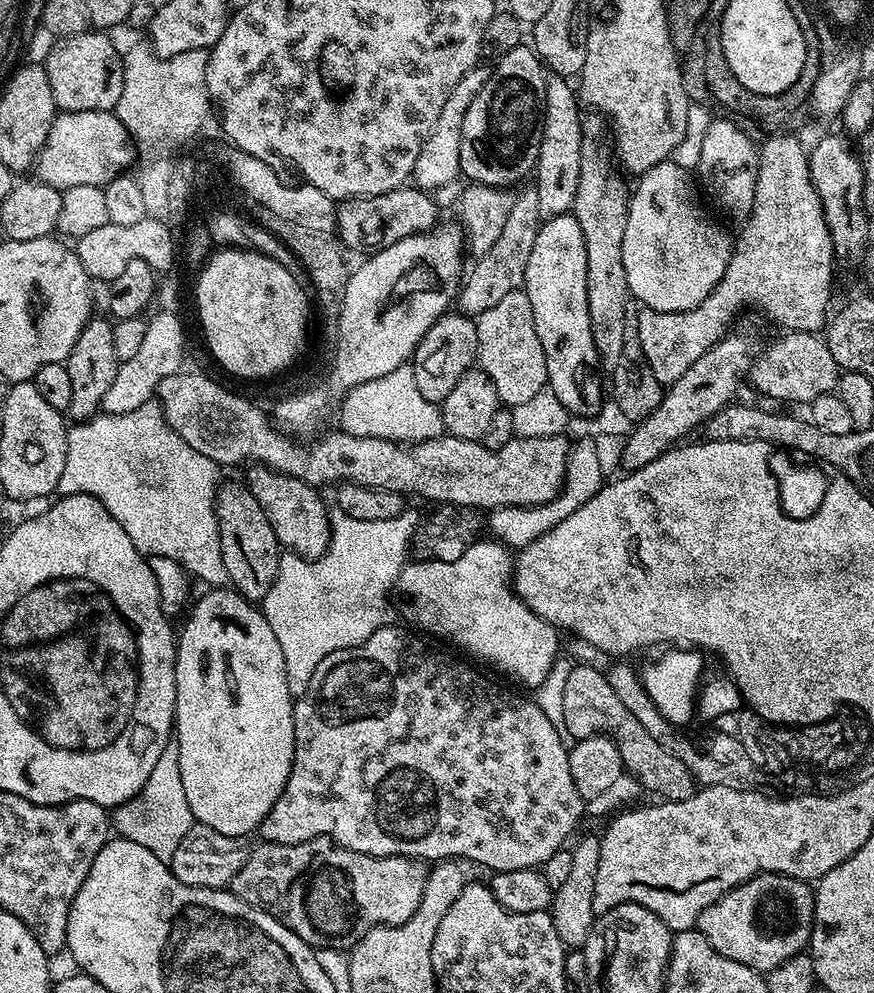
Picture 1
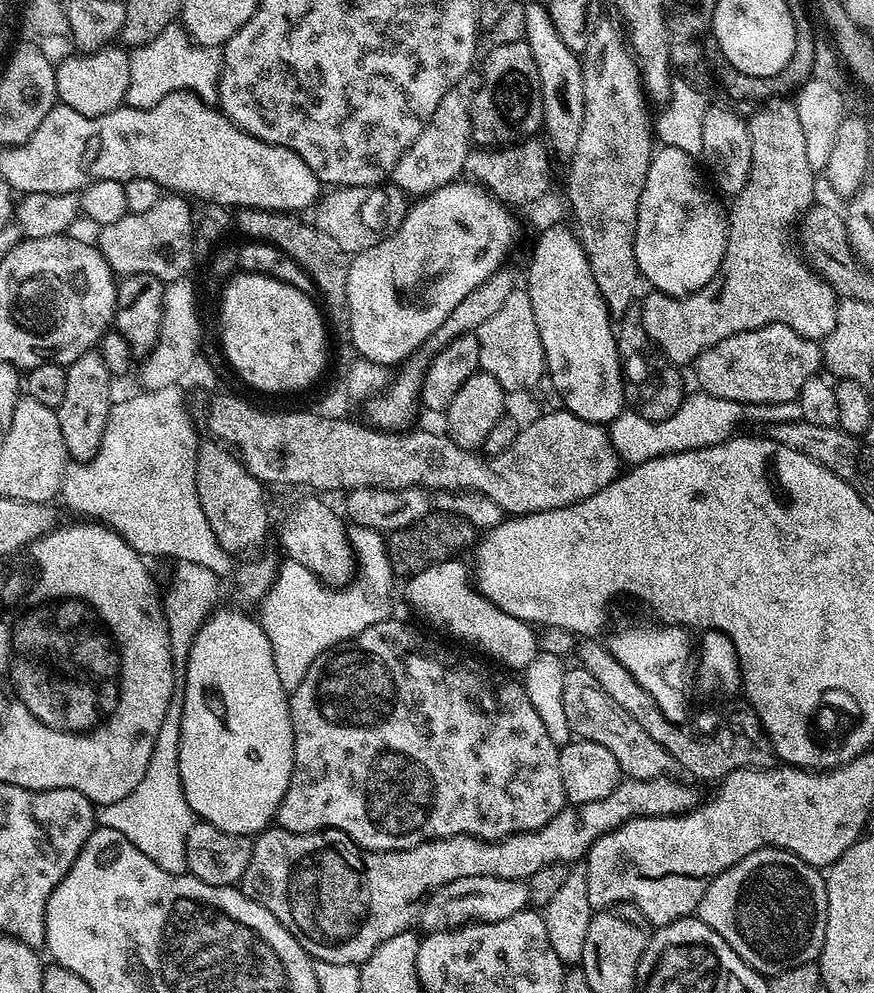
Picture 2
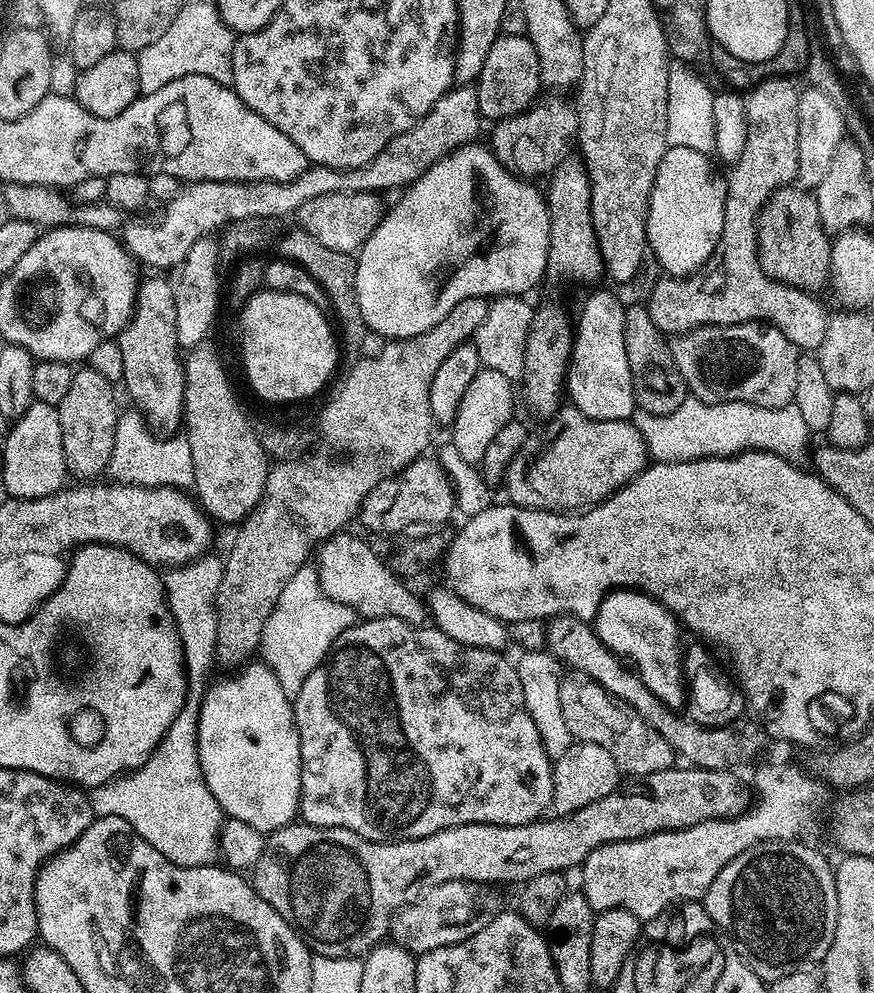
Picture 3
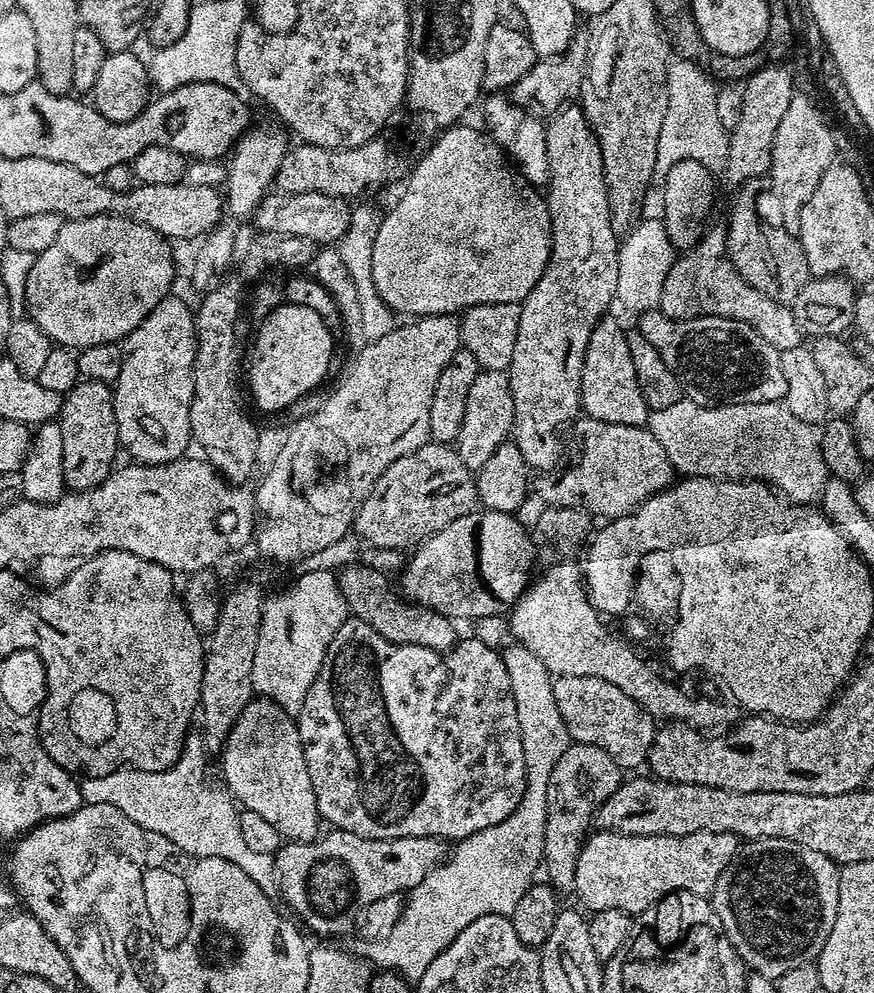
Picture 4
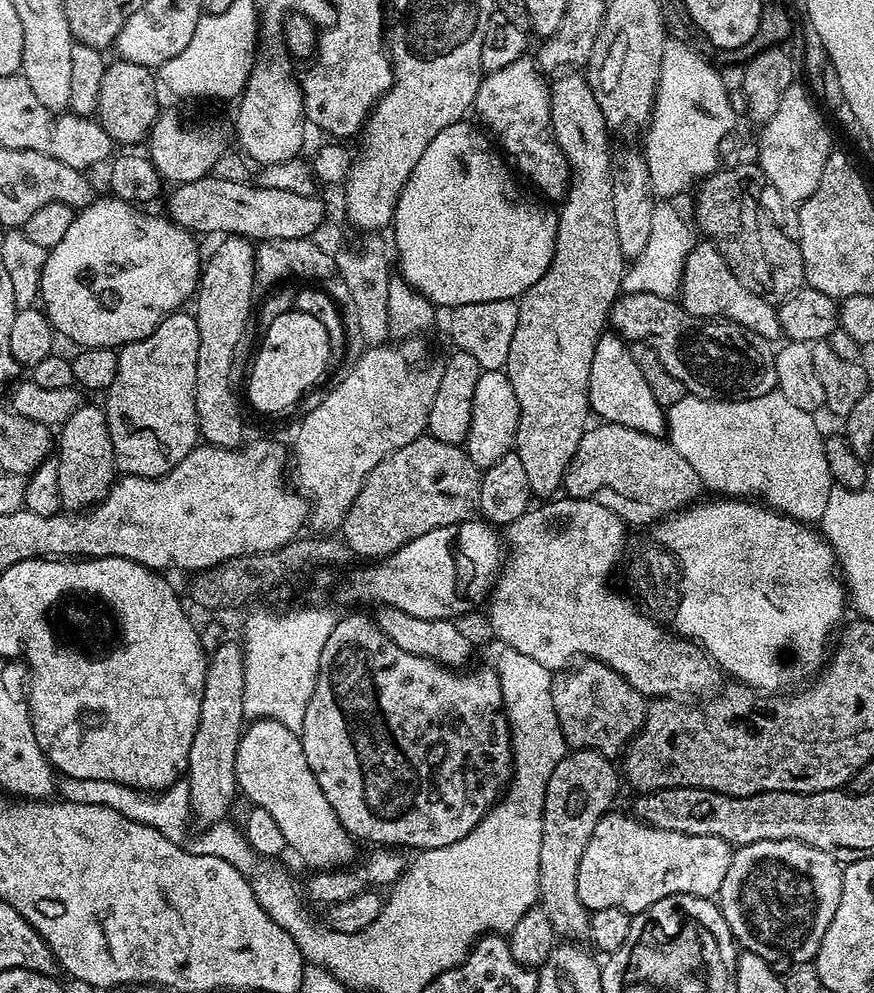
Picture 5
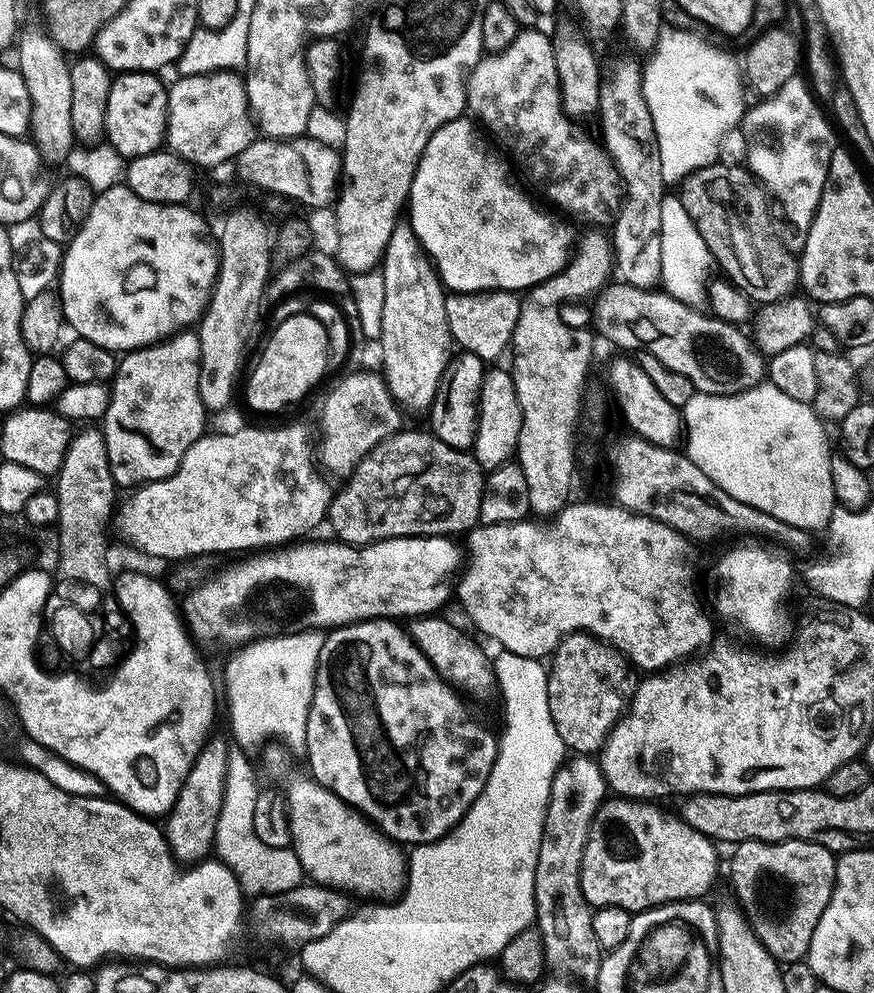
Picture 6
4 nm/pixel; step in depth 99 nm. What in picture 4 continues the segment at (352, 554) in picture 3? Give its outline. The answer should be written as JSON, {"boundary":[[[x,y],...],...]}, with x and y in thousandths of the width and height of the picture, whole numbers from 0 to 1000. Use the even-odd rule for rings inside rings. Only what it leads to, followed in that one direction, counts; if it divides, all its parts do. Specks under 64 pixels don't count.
{"boundary":[[[402,570],[388,577],[387,587],[394,604],[398,607],[399,617],[406,623],[419,626],[437,642],[452,649],[468,649],[469,651],[487,651],[492,655],[510,657],[522,652],[524,639],[523,629],[505,616],[494,612],[483,612],[466,603],[459,602],[452,595],[443,596],[439,591],[446,586],[445,581],[415,570]],[[453,600],[454,601],[453,601]],[[458,603],[458,604],[457,604]],[[518,628],[518,629],[517,629]]]}

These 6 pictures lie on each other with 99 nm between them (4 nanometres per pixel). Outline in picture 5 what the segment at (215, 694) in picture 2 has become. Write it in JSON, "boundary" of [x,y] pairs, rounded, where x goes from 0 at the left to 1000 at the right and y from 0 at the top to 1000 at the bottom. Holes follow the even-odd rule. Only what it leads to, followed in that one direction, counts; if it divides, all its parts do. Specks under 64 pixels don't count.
{"boundary":[[[293,723],[280,732],[270,759],[270,788],[292,813],[304,815],[318,828],[326,851],[362,874],[357,876],[384,876],[404,869],[408,847],[391,832],[354,775],[344,742],[323,727]]]}

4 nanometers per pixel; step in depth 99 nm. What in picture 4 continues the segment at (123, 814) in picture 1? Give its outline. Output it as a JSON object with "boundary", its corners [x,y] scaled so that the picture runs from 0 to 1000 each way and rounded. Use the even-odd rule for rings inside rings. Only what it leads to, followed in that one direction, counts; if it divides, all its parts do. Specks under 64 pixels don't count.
{"boundary":[[[220,735],[211,742],[211,754],[199,771],[184,777],[143,771],[120,781],[102,781],[90,787],[92,799],[96,810],[135,812],[149,828],[158,828],[158,832],[176,836],[176,840],[185,840],[185,844],[195,844],[195,848],[213,860],[268,868],[277,880],[286,883],[286,888],[295,891],[309,904],[315,903],[318,891],[314,862],[295,860],[281,852],[275,839],[275,818],[267,803],[255,793],[246,794],[238,787],[238,764],[232,740]]]}

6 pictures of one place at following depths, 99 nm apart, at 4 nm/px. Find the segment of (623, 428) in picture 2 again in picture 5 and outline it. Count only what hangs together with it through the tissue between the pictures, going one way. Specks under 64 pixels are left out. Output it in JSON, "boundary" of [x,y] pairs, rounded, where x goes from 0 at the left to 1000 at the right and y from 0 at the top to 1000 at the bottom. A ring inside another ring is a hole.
{"boundary":[[[785,397],[780,405],[771,405],[762,413],[762,439],[794,469],[802,488],[816,491],[833,502],[868,502],[878,511],[916,526],[936,526],[954,488],[950,469],[945,469],[943,439],[934,428],[935,420],[913,413],[891,397],[880,397],[857,403],[804,403]]]}

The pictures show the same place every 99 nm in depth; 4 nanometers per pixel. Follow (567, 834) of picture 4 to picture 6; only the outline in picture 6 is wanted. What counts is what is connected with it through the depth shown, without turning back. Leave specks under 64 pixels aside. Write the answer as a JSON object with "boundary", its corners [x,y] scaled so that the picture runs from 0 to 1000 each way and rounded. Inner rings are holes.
{"boundary":[[[659,759],[646,764],[634,779],[613,873],[611,931],[613,935],[622,931],[622,937],[617,941],[622,947],[624,972],[628,967],[641,971],[641,955],[659,955],[659,951],[668,951],[673,931],[668,931],[668,912],[672,908],[668,907],[664,887],[666,860],[673,847],[673,834],[696,797],[696,789],[691,787],[685,768],[673,759]]]}

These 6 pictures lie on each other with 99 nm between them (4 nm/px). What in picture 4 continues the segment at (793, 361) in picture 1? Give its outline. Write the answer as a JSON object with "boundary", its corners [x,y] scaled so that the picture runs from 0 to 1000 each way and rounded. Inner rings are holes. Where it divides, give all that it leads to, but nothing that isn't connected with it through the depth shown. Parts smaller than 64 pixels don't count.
{"boundary":[[[754,312],[731,315],[730,332],[755,356],[762,369],[771,373],[784,388],[791,389],[791,398],[805,405],[826,407],[887,407],[902,397],[899,377],[895,375],[892,351],[887,350],[867,332],[854,324],[844,324],[825,318],[800,318],[793,322],[772,322]]]}

